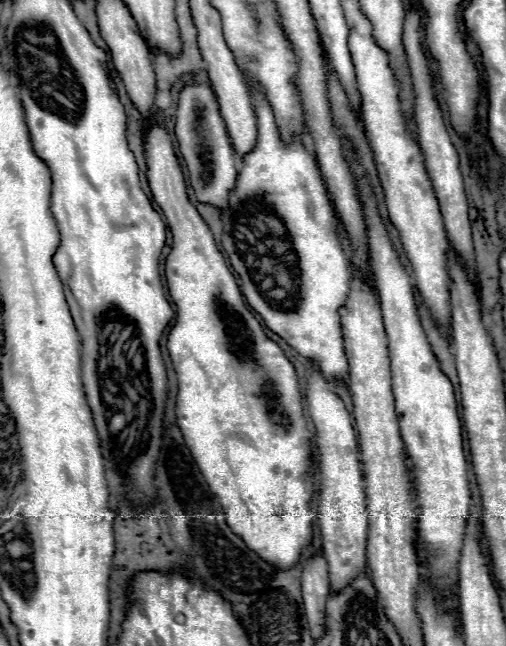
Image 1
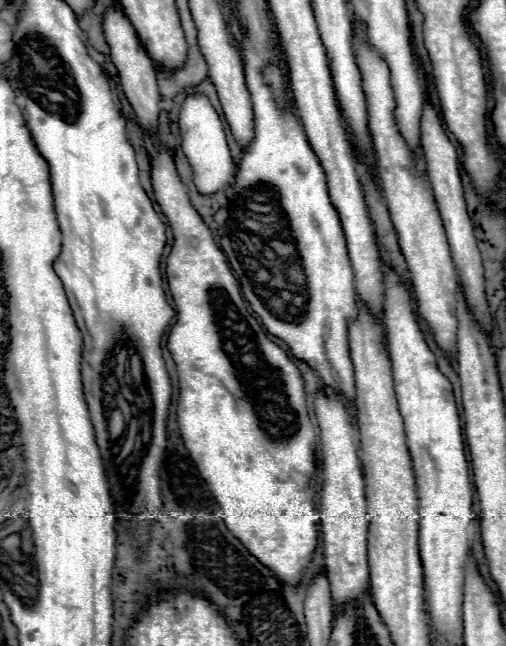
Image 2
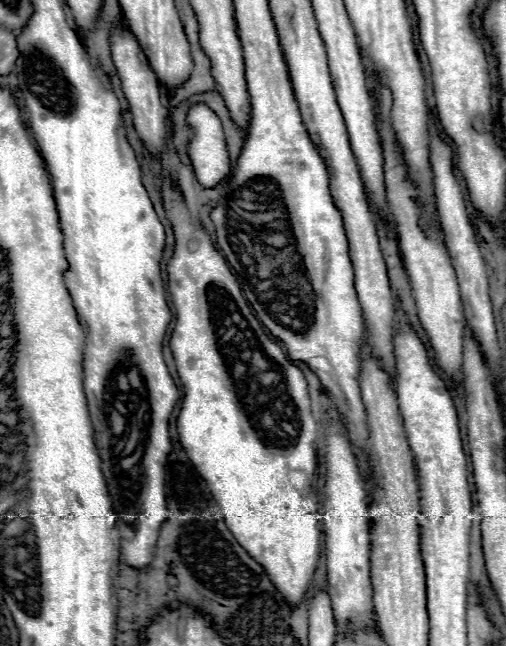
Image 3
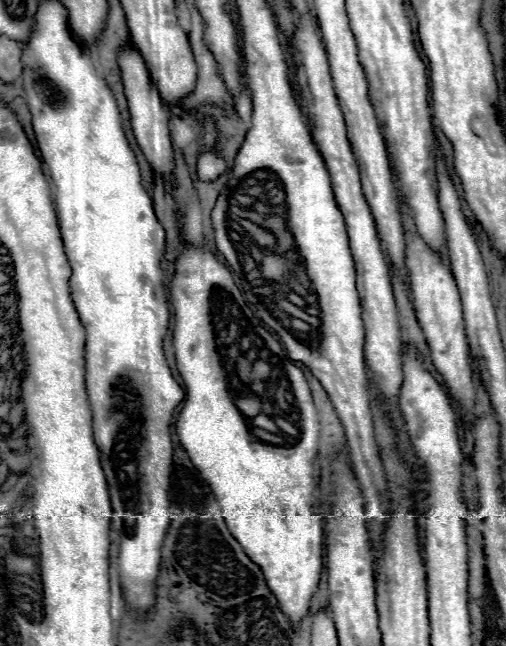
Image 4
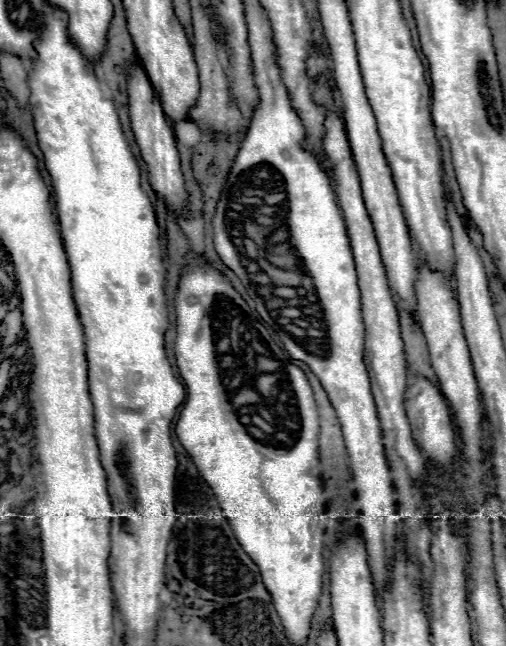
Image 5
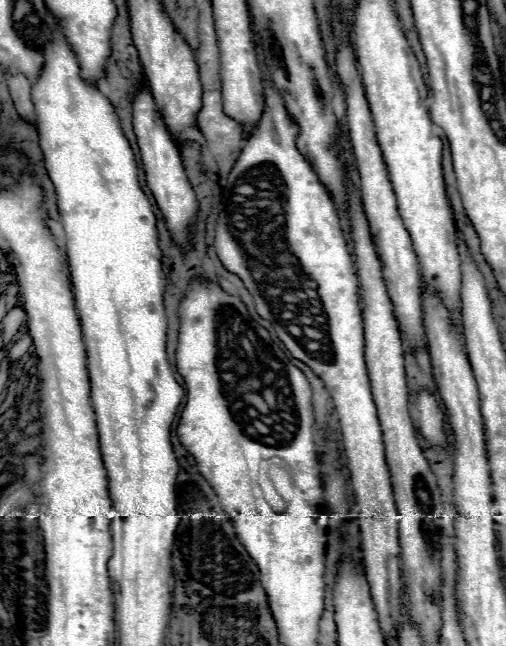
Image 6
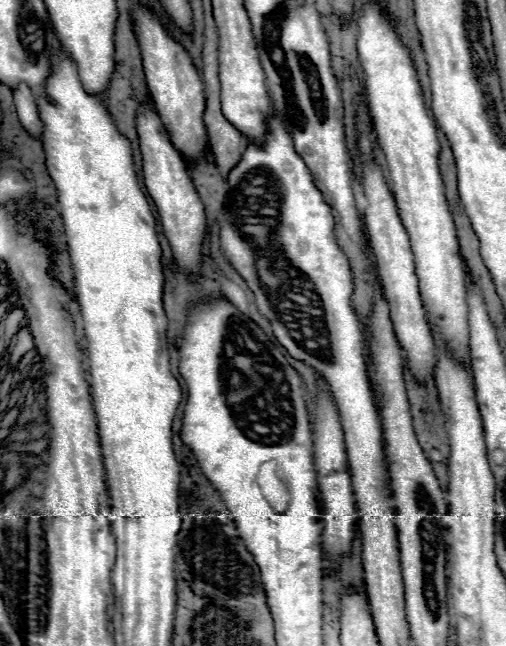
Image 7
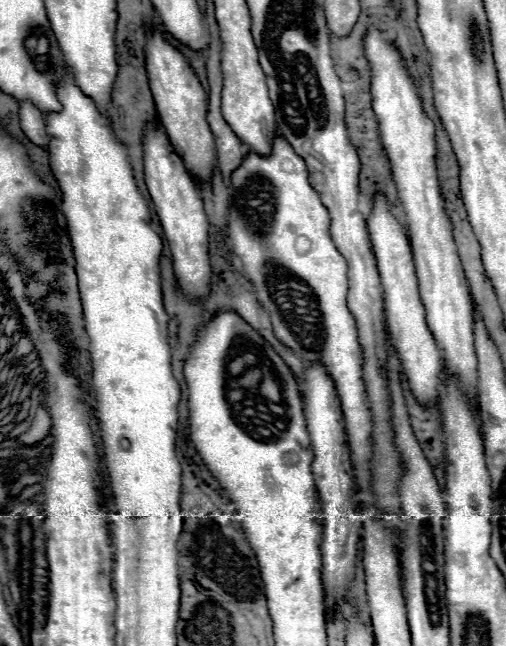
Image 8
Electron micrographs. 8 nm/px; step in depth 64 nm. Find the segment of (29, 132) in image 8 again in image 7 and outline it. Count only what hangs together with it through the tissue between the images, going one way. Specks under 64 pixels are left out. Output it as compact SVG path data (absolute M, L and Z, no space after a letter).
M20 84L12 90L14 94L14 104L16 104L16 110L18 110L18 118L22 122L22 126L36 138L40 138L42 134L42 122L38 118L38 108L36 108L36 102L34 102L34 94L32 90L28 90L28 86Z

